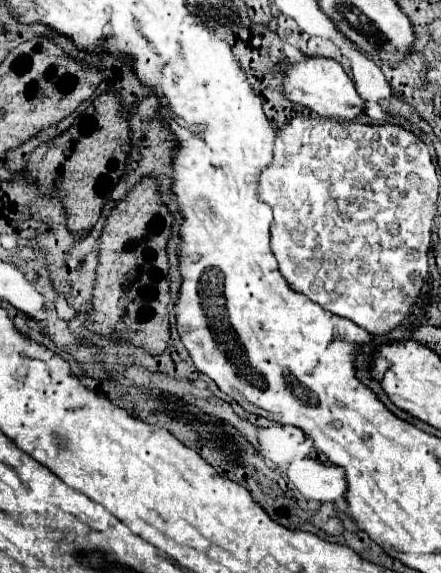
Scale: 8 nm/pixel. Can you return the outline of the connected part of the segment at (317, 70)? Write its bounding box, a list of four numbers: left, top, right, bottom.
[284,56,366,122]

